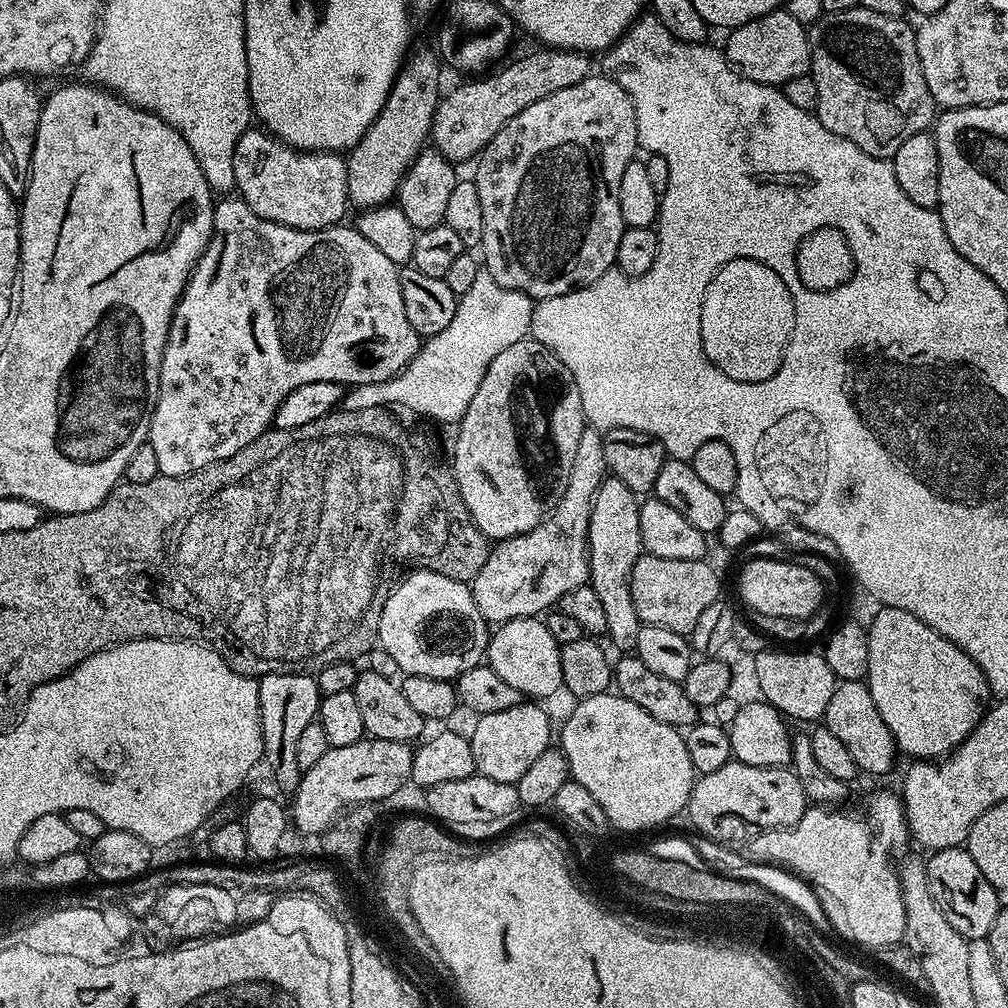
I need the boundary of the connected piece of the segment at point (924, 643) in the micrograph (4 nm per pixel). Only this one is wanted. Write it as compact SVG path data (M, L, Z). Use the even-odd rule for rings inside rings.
M881 607L880 613L867 625L868 645L870 646L870 666L866 683L874 698L874 706L878 706L878 714L882 714L882 722L896 739L896 747L908 758L916 760L935 760L943 758L954 751L965 738L978 726L985 712L990 707L990 693L986 674L954 642L950 642L942 634L938 634L926 622L914 618L901 608Z

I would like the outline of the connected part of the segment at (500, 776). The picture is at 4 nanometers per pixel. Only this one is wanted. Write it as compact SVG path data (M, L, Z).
M522 702L510 710L498 710L498 714L486 714L475 721L470 739L479 775L516 785L527 768L549 748L554 740L554 724L552 728L547 714L536 704L539 703Z

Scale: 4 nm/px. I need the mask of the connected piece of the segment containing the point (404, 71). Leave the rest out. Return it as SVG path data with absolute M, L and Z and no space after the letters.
M420 48L411 53L400 66L390 94L374 122L347 153L348 198L357 209L379 208L399 193L402 178L418 154L429 143L432 115L440 105L440 68L442 61L435 51Z

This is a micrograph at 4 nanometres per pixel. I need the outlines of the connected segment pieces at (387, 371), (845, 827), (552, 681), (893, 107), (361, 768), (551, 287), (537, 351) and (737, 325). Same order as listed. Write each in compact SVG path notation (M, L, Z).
M220 198L215 201L212 210L212 237L208 239L206 250L198 258L198 262L192 271L192 277L189 278L184 292L180 295L180 300L176 303L176 309L172 315L170 322L170 330L166 338L166 346L162 354L162 370L160 371L160 381L158 382L158 398L156 405L152 411L150 418L150 430L148 431L148 439L146 443L154 446L154 454L158 457L158 470L162 476L189 476L198 470L202 470L211 464L217 464L220 460L230 458L234 454L238 454L238 450L242 450L246 446L250 446L250 442L254 442L254 438L258 438L273 427L276 411L281 402L286 398L286 394L290 394L294 390L298 390L298 386L306 386L306 382L330 382L336 381L338 384L345 386L353 386L362 383L386 382L387 379L394 378L399 375L408 363L415 358L417 352L422 345L422 338L414 330L414 326L410 326L410 318L406 318L406 306L402 303L402 286L400 285L401 269L394 262L390 262L390 258L386 258L386 254L382 254L382 250L375 248L371 242L366 242L366 238L362 238L362 234L354 226L337 226L334 228L323 228L322 230L298 230L290 226L282 226L278 222L270 222L266 218L258 218L258 214L254 214L254 210L250 210L250 206L246 206L246 202L239 198Z
M880 792L873 798L876 828L868 820L847 816L844 810L809 806L793 828L776 828L747 841L747 859L753 864L774 864L805 880L820 900L835 935L845 936L864 948L879 950L899 944L906 930L906 906L902 902L900 877L888 857L892 844L884 832L904 832L904 806L899 795Z
M534 616L514 618L499 625L489 635L486 663L502 682L506 682L506 686L514 686L521 697L552 696L564 687L560 646L543 619Z
M859 6L841 12L830 12L820 17L815 24L807 29L808 46L812 49L812 62L810 65L810 75L814 78L814 86L818 86L818 106L816 107L816 117L826 126L826 130L834 130L842 138L854 142L866 154L877 156L879 160L888 160L906 138L919 132L929 131L933 127L938 116L938 105L930 94L930 86L926 86L926 74L922 74L922 62L918 58L918 46L916 45L916 28L907 24L907 19L895 16L886 18L886 14L874 14L874 10L866 10Z
M365 738L353 742L350 746L338 746L329 748L326 754L314 766L303 769L300 785L297 786L290 803L290 824L297 833L305 836L319 836L325 832L328 825L332 823L341 813L351 808L356 803L370 802L374 799L395 796L400 792L399 788L406 785L412 779L412 744L402 742L386 742L385 740L374 740Z
M589 74L586 78L582 78L582 82L574 86L566 86L566 90L558 90L555 94L550 94L547 98L526 106L526 110L514 114L514 118L510 118L510 122L506 122L506 126L502 126L502 130L498 130L494 138L490 138L490 142L480 151L475 161L477 164L474 179L478 186L478 199L482 201L482 222L484 223L479 247L484 248L483 259L492 260L486 264L486 269L500 286L512 291L520 291L536 302L554 298L558 294L575 292L576 289L585 288L590 282L602 278L602 274L606 274L616 263L618 242L626 227L622 218L622 206L618 206L618 186L622 186L622 174L638 152L634 102L630 94L626 94L626 90L622 90L622 86L618 86L618 82L611 76L596 75Z
M525 338L508 346L490 362L469 409L455 429L456 449L450 463L462 502L466 502L466 510L489 541L499 542L526 534L548 517L566 494L570 466L574 466L578 438L582 438L585 427L578 386L549 348L537 340Z
M734 258L723 264L714 274L710 286L706 286L700 333L706 358L710 358L713 366L722 370L726 378L747 384L768 380L782 366L790 334L794 334L794 298L790 298L786 282L782 282L770 266L750 258Z

